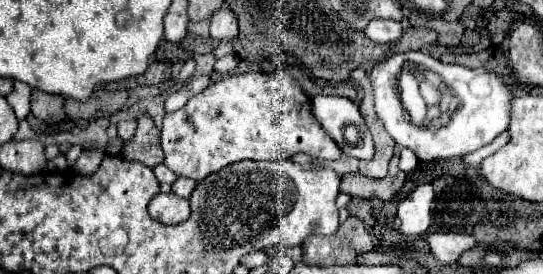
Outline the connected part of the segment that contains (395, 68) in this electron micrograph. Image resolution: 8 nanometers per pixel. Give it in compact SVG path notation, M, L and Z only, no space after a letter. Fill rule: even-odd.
M409 50L403 54L393 54L393 56L385 58L383 62L375 64L375 68L371 70L371 82L373 82L373 90L375 90L375 108L377 108L379 118L385 122L385 130L397 144L411 148L417 154L417 158L423 162L431 162L437 158L465 156L465 154L493 142L501 132L507 130L507 126L511 122L513 92L499 72L493 72L487 68L471 70L471 68L465 68L459 64L443 64L443 62L431 58L429 54L423 54L421 50L417 50L417 52ZM403 64L423 64L423 68L443 76L443 82L461 100L457 112L453 114L453 118L447 126L429 128L429 126L417 126L409 120L409 112L399 102L399 92L397 92L397 82L399 82Z

